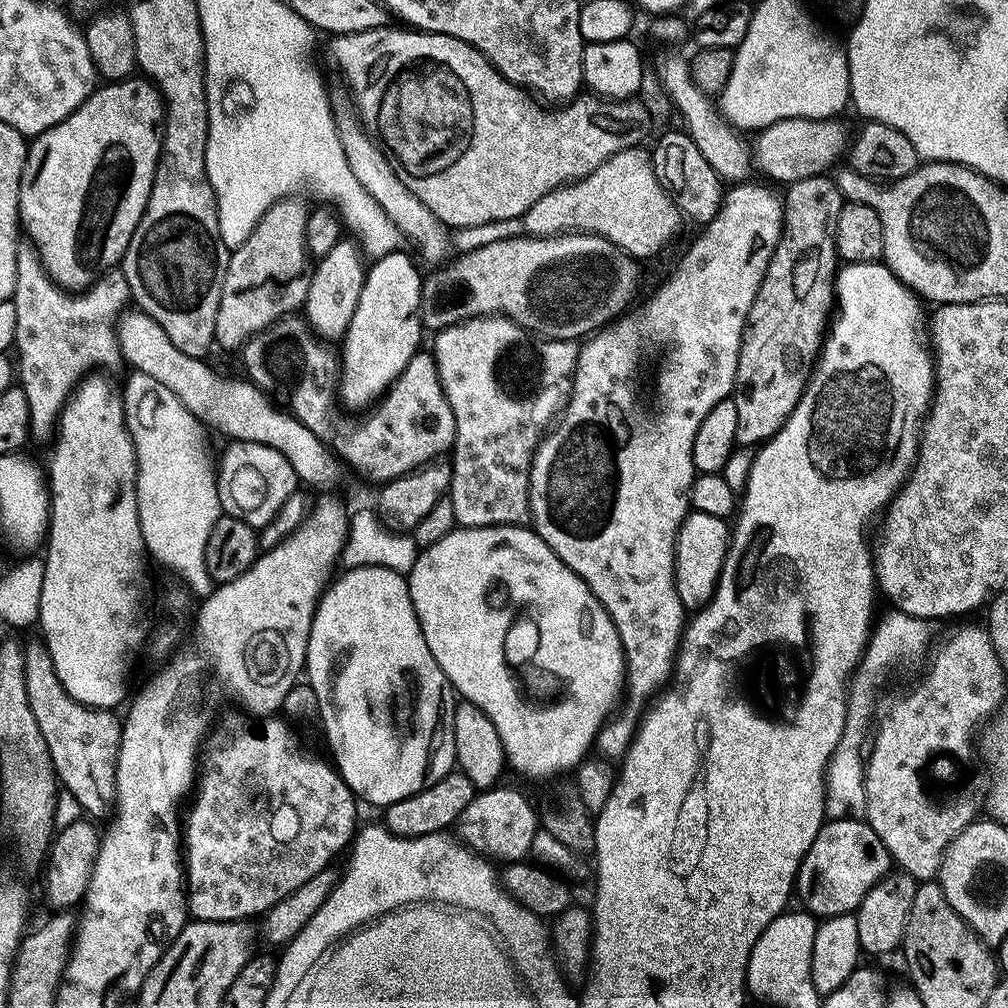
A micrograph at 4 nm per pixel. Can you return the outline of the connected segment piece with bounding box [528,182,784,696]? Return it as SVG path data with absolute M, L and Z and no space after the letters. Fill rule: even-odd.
M736 182L725 191L718 214L710 223L699 229L700 237L685 250L684 257L677 262L672 277L653 294L648 305L637 316L628 316L625 320L617 319L611 326L599 329L595 335L585 339L579 345L576 353L576 373L572 375L572 392L568 395L568 403L564 405L550 430L545 431L540 445L536 447L536 453L532 456L532 465L528 475L528 511L531 527L551 546L554 554L558 554L558 558L562 558L562 562L566 562L566 566L570 566L570 570L574 570L574 574L578 574L578 578L582 578L582 582L586 582L586 586L590 586L590 590L596 595L600 605L610 614L624 647L627 687L633 688L640 696L646 695L647 692L655 693L661 686L667 685L674 672L674 661L686 623L686 609L676 593L676 535L680 524L690 511L689 496L692 483L698 475L692 457L694 438L698 432L698 426L702 424L706 414L718 402L729 399L732 395L734 378L738 374L738 350L742 346L742 334L748 321L750 306L754 306L758 286L762 286L762 278L766 274L770 258L780 241L780 231L784 229L783 195L779 191L776 193L777 189L767 183L764 183L765 185L752 183ZM648 340L652 344L661 344L662 347L668 348L664 352L664 361L661 362L660 369L656 372L656 413L653 414L652 420L646 421L641 428L634 429L632 437L625 444L620 444L620 431L624 428L624 412L630 411L632 403L636 400L636 392L632 389L632 379L636 376L636 363L640 360L640 348L644 347Z

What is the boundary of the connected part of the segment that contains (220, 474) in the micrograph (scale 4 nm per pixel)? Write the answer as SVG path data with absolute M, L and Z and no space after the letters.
M232 440L229 448L220 456L220 468L215 473L216 493L218 498L227 498L228 504L236 500L236 504L272 504L279 508L292 492L297 491L298 481L294 474L294 466L278 450L266 446L262 442L246 442Z

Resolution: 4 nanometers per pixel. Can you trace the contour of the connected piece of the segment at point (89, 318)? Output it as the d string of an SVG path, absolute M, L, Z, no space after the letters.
M25 242L16 249L16 285L11 300L18 310L18 330L14 348L15 351L20 351L18 380L29 402L30 436L33 441L51 441L58 431L60 414L80 381L93 370L112 370L108 368L116 368L122 364L118 321L130 304L128 283L123 271L113 270L103 273L88 291L73 294L61 288L49 276L48 269L44 267L35 247Z

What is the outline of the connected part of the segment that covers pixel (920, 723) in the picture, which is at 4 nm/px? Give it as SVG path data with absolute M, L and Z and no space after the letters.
M960 624L957 628L950 629L941 638L940 645L938 644L939 640L935 647L927 653L926 661L928 660L928 669L901 696L892 696L884 705L882 705L883 703L879 705L878 711L874 716L874 735L870 740L870 751L867 753L866 767L864 769L863 815L866 817L868 825L874 830L874 834L878 834L878 838L882 838L882 844L886 846L886 850L892 856L895 867L899 871L911 875L917 882L932 882L939 877L940 864L944 861L944 852L950 846L950 842L962 830L966 830L966 826L977 819L985 807L985 797L983 795L972 796L971 790L968 789L968 776L963 772L963 768L964 763L972 756L972 739L976 736L976 727L984 719L987 721L1006 700L1006 695L1004 695L1004 676L1006 676L1006 670L994 650L992 640L988 636L987 627L980 625L979 628L976 624Z

